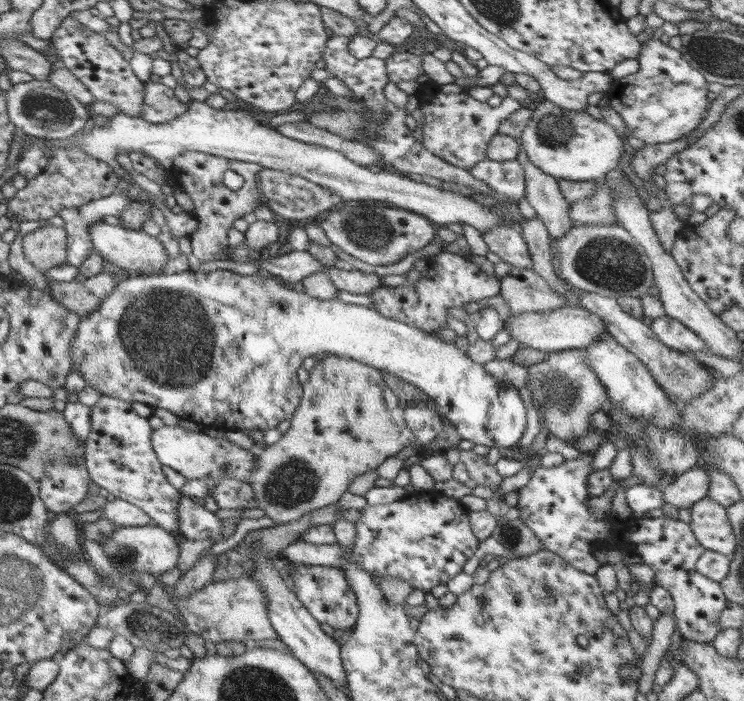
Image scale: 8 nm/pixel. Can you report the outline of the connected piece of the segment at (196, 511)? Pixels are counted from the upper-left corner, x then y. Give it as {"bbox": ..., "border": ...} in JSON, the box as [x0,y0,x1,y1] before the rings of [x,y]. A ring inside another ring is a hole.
{"bbox":[175,494,222,541],"border":[[[179,494],[175,509],[179,532],[191,541],[218,539],[222,531],[222,520],[209,512],[203,505],[193,502],[188,496]]]}

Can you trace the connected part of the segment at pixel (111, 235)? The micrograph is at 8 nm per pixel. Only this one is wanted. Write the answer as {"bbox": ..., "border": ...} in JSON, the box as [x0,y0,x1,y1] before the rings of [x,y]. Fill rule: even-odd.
{"bbox":[88,220,168,276],"border":[[[102,220],[92,223],[88,227],[88,234],[94,251],[116,267],[125,269],[130,276],[135,276],[136,271],[144,271],[147,275],[155,272],[155,275],[159,275],[168,261],[163,244],[158,238],[148,235],[143,230],[126,230],[124,227],[110,225]]]}

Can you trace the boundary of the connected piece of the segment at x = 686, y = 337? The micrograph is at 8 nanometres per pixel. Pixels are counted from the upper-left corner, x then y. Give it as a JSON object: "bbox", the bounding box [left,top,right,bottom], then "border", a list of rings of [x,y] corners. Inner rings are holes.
{"bbox":[649,315,714,354],"border":[[[668,315],[661,316],[660,318],[653,319],[649,325],[652,328],[658,340],[669,346],[672,350],[684,352],[708,352],[714,354],[712,350],[706,348],[704,340],[700,338],[696,332],[692,332],[688,326],[684,326],[682,322],[678,322],[675,318]]]}

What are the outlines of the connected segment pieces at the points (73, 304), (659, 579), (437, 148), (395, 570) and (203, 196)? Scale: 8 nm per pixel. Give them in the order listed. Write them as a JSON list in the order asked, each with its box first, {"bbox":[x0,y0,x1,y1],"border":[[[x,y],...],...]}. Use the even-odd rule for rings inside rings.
[{"bbox":[48,281,101,318],"border":[[[80,281],[48,282],[48,285],[53,298],[68,310],[76,312],[80,318],[88,316],[100,306],[101,299],[90,294]]]},{"bbox":[515,452,728,644],"border":[[[584,452],[584,454],[573,460],[566,459],[559,466],[548,468],[536,467],[530,482],[524,488],[517,491],[518,503],[515,508],[520,513],[519,520],[535,535],[535,538],[538,538],[538,541],[541,543],[541,549],[553,553],[556,557],[562,558],[564,562],[568,562],[570,566],[574,566],[574,568],[578,568],[578,570],[586,574],[595,575],[601,565],[594,556],[596,551],[617,550],[623,555],[640,556],[644,564],[650,566],[654,571],[655,584],[665,588],[671,594],[675,607],[672,618],[674,618],[682,638],[711,644],[712,639],[718,635],[720,630],[717,618],[719,618],[720,612],[728,607],[726,607],[726,598],[722,588],[720,588],[720,584],[714,582],[711,578],[706,578],[700,572],[696,572],[696,561],[698,561],[698,557],[703,555],[705,549],[698,545],[689,528],[689,524],[686,522],[674,520],[674,518],[668,518],[665,515],[661,518],[642,518],[644,513],[652,509],[662,509],[665,505],[664,500],[660,496],[660,491],[649,488],[649,486],[636,484],[632,488],[627,488],[626,492],[624,492],[626,502],[633,513],[634,522],[638,519],[638,522],[636,522],[638,526],[636,528],[630,530],[630,528],[622,526],[622,530],[613,530],[611,526],[608,527],[605,524],[604,519],[597,520],[588,512],[585,506],[585,502],[590,499],[590,496],[585,492],[585,481],[594,472],[591,470],[592,457],[594,457],[592,453]]]},{"bbox":[420,91,521,170],"border":[[[468,91],[466,96],[462,96],[462,98],[456,98],[456,96],[450,98],[446,94],[434,94],[434,96],[428,94],[428,96],[424,96],[424,100],[428,100],[428,102],[424,102],[420,106],[420,109],[424,112],[424,125],[422,126],[420,142],[428,151],[442,158],[442,160],[466,170],[472,169],[476,162],[486,159],[486,147],[488,147],[490,140],[497,134],[500,124],[521,106],[520,102],[508,97],[508,95],[502,99],[498,106],[490,106],[487,102],[478,101],[471,95],[468,96]]]},{"bbox":[282,489,480,593],"border":[[[434,489],[414,492],[405,499],[389,504],[367,504],[360,509],[358,521],[353,526],[355,538],[351,546],[294,542],[286,545],[282,554],[288,562],[310,565],[338,567],[350,560],[362,566],[372,577],[400,578],[412,588],[426,593],[460,574],[480,543],[470,529],[468,511],[458,500],[446,497]]]},{"bbox":[172,151,264,262],"border":[[[187,151],[178,154],[172,160],[172,172],[177,182],[182,184],[195,206],[193,216],[198,219],[198,230],[191,236],[192,254],[201,262],[212,262],[212,260],[228,260],[228,230],[233,226],[234,220],[243,218],[244,214],[254,212],[255,208],[264,204],[264,196],[256,187],[256,173],[262,170],[262,165],[253,162],[242,162],[230,160],[218,155]],[[226,170],[234,170],[244,178],[241,189],[236,191],[229,189],[222,176]]]}]

